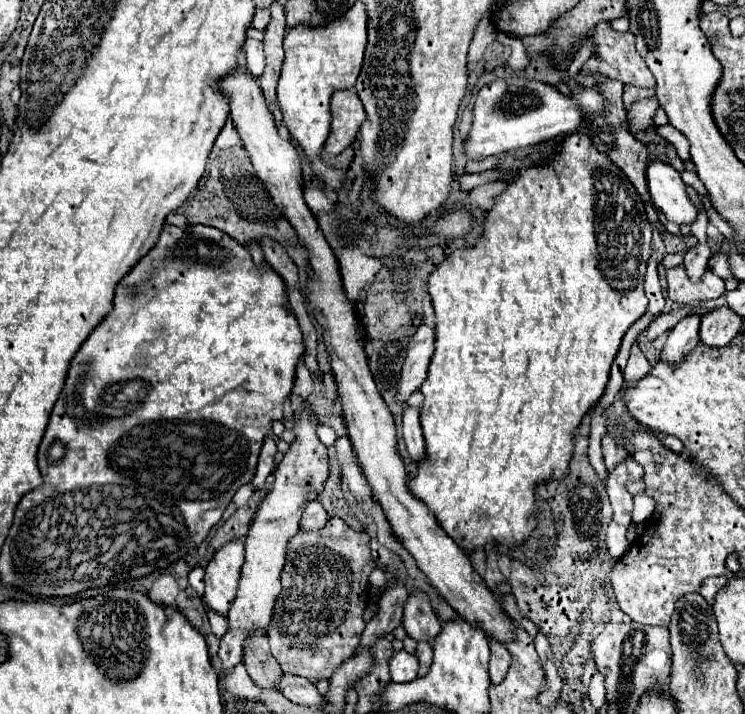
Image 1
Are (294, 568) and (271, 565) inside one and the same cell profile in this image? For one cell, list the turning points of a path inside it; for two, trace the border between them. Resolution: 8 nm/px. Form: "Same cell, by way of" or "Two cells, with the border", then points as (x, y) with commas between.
Two cells, with the border (267, 631), (273, 618), (276, 598), (280, 595), (280, 574), (286, 561), (287, 545), (300, 531)

